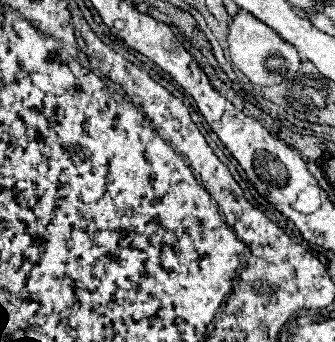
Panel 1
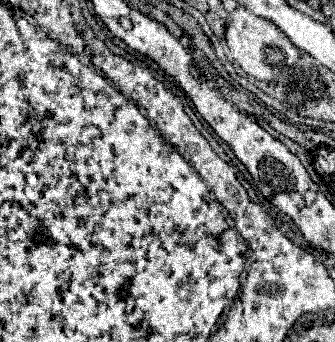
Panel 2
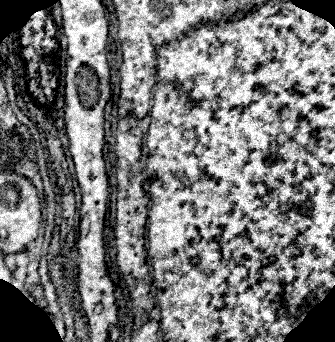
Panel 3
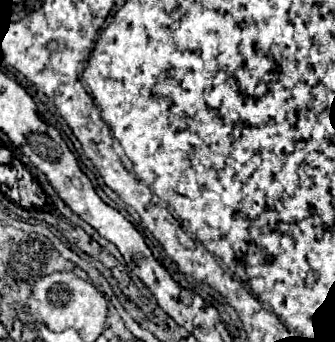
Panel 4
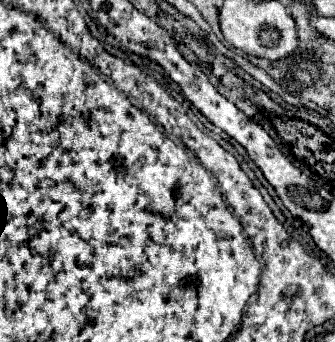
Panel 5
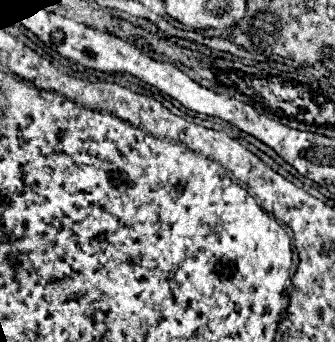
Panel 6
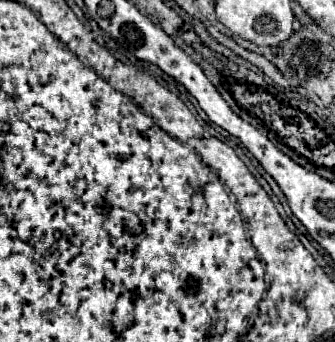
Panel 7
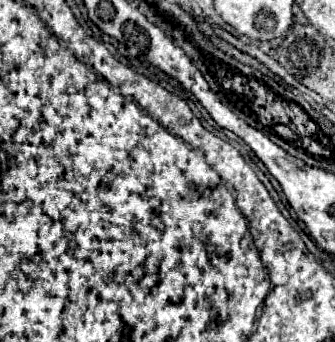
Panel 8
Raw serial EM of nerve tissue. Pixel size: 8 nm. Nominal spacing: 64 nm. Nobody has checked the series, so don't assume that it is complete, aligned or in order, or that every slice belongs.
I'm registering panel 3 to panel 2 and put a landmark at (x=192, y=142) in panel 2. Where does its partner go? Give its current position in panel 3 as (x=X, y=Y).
(x=130, y=177)

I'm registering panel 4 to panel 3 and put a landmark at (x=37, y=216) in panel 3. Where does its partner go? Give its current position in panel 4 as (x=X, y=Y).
(x=93, y=287)

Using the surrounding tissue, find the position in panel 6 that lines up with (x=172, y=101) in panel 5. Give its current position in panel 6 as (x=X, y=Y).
(x=150, y=103)

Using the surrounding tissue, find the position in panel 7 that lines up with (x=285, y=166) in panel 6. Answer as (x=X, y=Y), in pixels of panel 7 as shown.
(x=281, y=203)

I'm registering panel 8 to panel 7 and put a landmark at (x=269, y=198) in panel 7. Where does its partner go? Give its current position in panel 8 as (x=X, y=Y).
(x=269, y=198)

